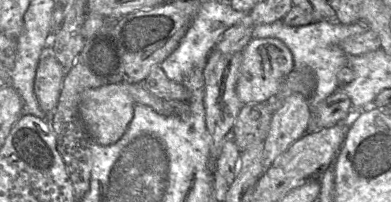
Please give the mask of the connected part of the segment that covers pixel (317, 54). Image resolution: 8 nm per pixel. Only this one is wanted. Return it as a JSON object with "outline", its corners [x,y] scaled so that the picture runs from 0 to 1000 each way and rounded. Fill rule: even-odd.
{"outline":[[[721,99],[696,114],[665,119],[647,139],[645,183],[696,183],[719,198],[744,252],[752,337],[790,337],[808,381],[808,431],[801,460],[785,485],[793,535],[813,520],[864,436],[862,366],[885,327],[890,272],[872,238],[880,193],[928,163],[936,129],[921,109],[875,119],[857,99],[818,99],[783,124],[742,129]]]}

